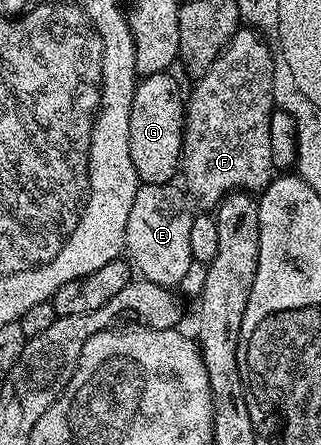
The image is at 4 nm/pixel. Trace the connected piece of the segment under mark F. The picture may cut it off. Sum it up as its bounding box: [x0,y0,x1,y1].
[182,26,276,210]

